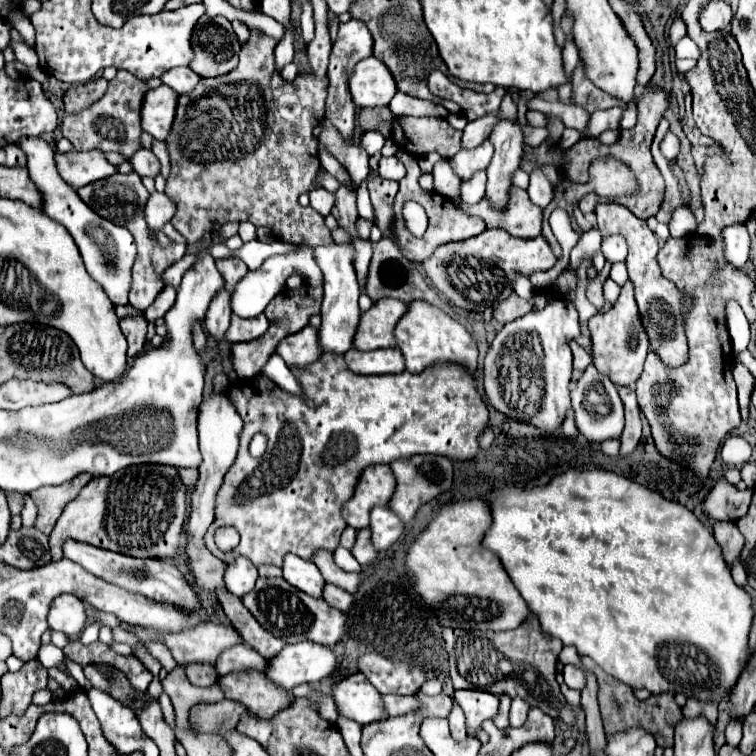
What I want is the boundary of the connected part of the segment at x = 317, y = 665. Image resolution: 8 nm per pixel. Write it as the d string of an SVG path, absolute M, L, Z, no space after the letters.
M318 643L286 645L276 657L266 661L266 679L284 691L302 683L316 683L336 669L336 655Z

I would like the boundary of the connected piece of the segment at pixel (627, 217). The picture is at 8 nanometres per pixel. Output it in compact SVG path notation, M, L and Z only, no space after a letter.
M600 203L596 205L594 213L598 217L598 227L603 237L620 234L628 241L626 267L628 267L630 281L636 287L636 303L640 307L642 323L648 331L654 351L658 351L660 359L670 367L684 363L688 345L686 345L686 335L682 327L682 295L678 295L676 287L660 275L660 267L656 263L656 253L658 253L656 235L648 229L646 221L638 219L636 215L630 215L630 211L626 211L626 207L618 203Z

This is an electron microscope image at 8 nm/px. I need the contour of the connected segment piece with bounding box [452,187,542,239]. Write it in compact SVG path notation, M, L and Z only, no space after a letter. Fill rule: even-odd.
M510 187L508 205L502 209L496 209L486 197L476 205L468 205L460 199L452 199L452 203L466 215L480 217L488 229L498 227L508 231L512 237L522 237L522 239L532 239L540 235L542 209L528 199L528 193L524 189Z

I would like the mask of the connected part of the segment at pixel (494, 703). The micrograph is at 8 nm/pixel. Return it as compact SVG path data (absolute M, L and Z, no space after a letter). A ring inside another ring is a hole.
M456 691L456 701L466 715L466 727L470 735L474 735L484 719L492 719L500 705L498 697L486 695L486 691Z

